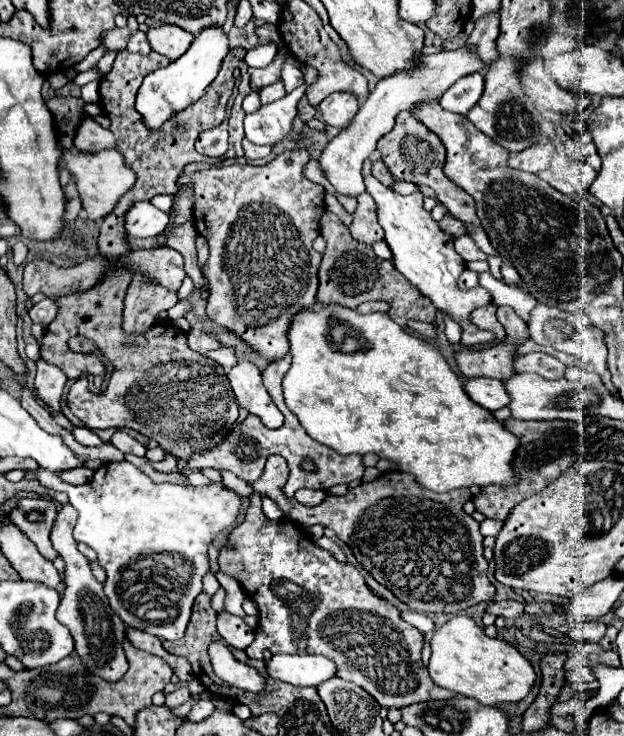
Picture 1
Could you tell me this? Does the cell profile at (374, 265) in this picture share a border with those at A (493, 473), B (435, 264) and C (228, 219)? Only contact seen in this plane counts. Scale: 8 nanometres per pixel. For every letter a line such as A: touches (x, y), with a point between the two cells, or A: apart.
A: touches (336, 303)
B: touches (414, 285)
C: touches (317, 277)

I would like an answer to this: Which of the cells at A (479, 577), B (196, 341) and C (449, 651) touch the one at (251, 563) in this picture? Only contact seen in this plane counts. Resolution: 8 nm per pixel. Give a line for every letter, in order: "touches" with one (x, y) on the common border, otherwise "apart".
A: touches (296, 522)
B: apart
C: touches (436, 683)

